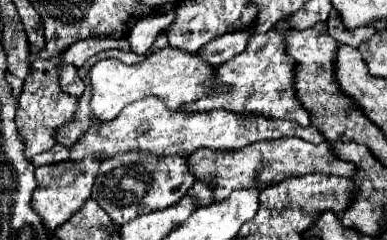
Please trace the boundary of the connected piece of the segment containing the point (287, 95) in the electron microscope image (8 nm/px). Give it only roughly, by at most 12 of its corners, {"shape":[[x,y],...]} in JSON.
{"shape":[[285,45],[217,69],[229,93],[183,105],[311,123]]}

